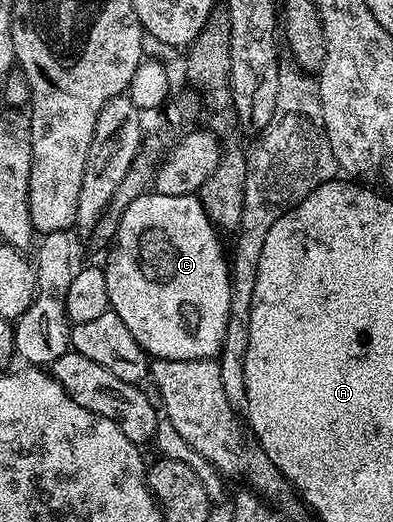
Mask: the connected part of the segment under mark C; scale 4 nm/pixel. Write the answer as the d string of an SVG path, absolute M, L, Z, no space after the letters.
M157 192L141 194L136 200L124 208L124 216L120 216L118 231L112 245L109 247L110 259L104 262L106 271L106 283L108 284L108 296L110 297L110 309L124 320L128 332L136 336L140 348L144 348L151 359L157 360L204 360L205 358L217 359L222 353L224 344L224 328L228 328L228 304L230 303L230 263L228 254L222 251L220 232L204 212L202 202L197 194L185 194L184 196L164 196Z

